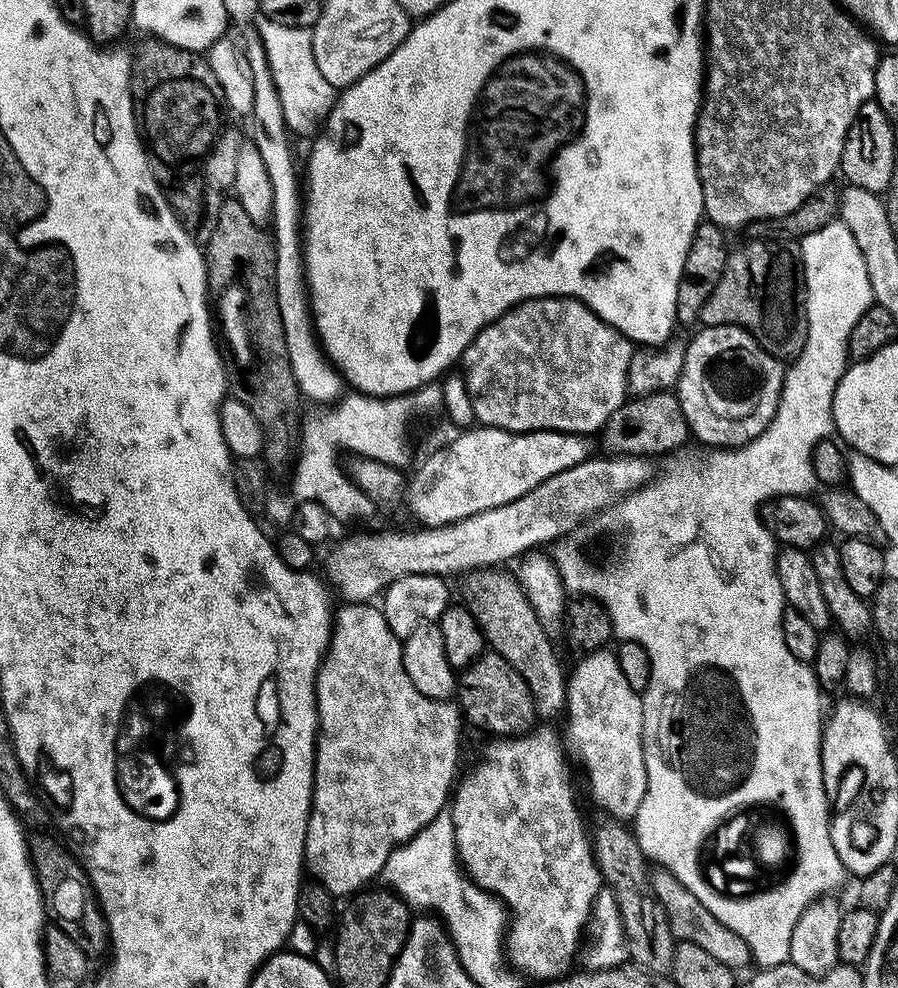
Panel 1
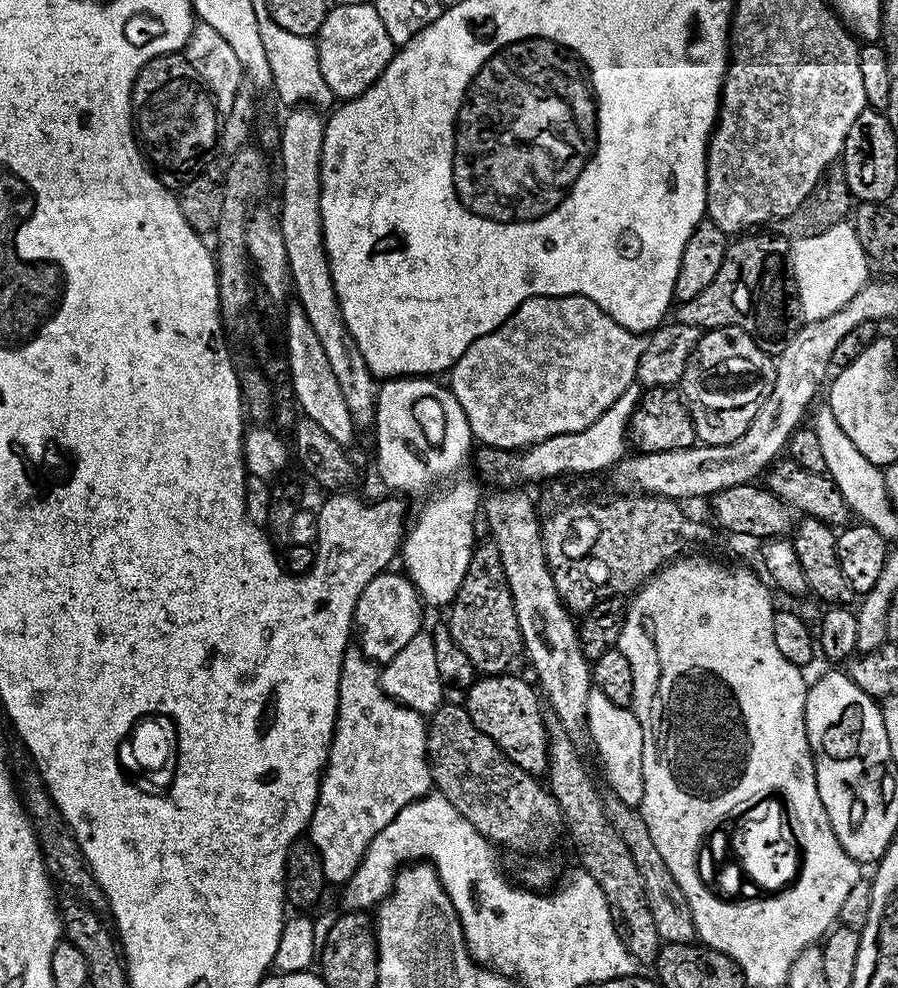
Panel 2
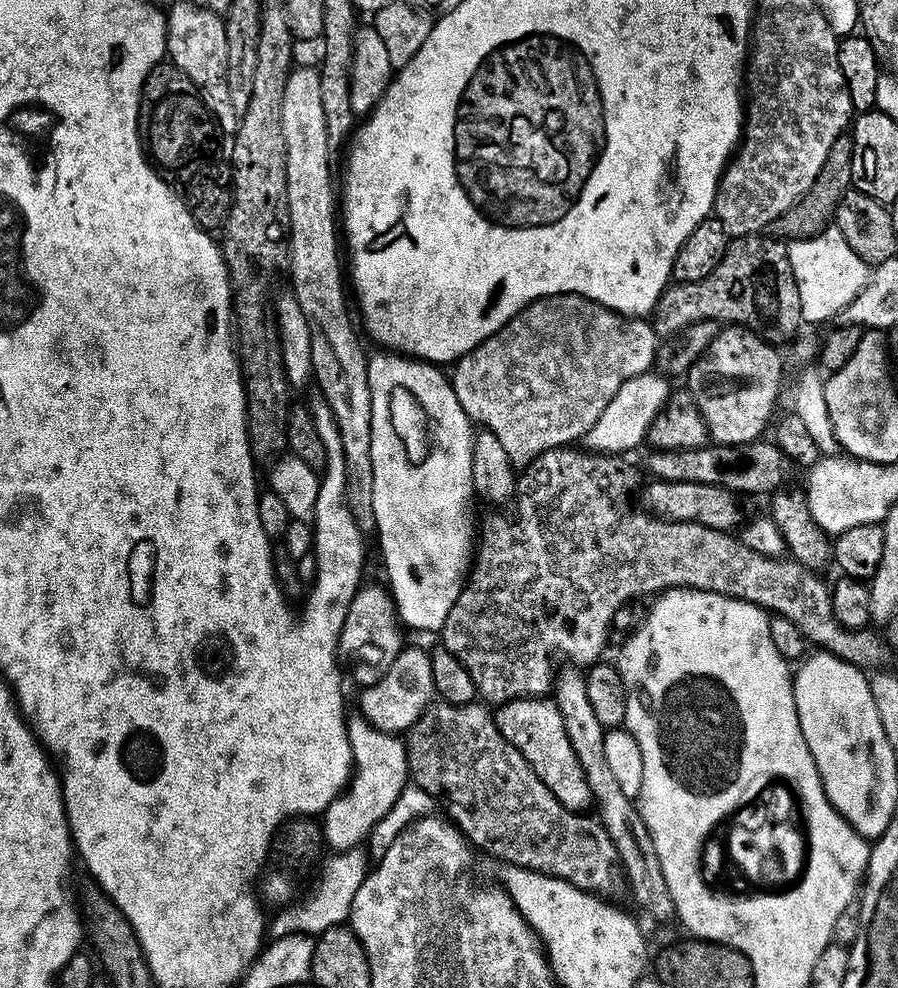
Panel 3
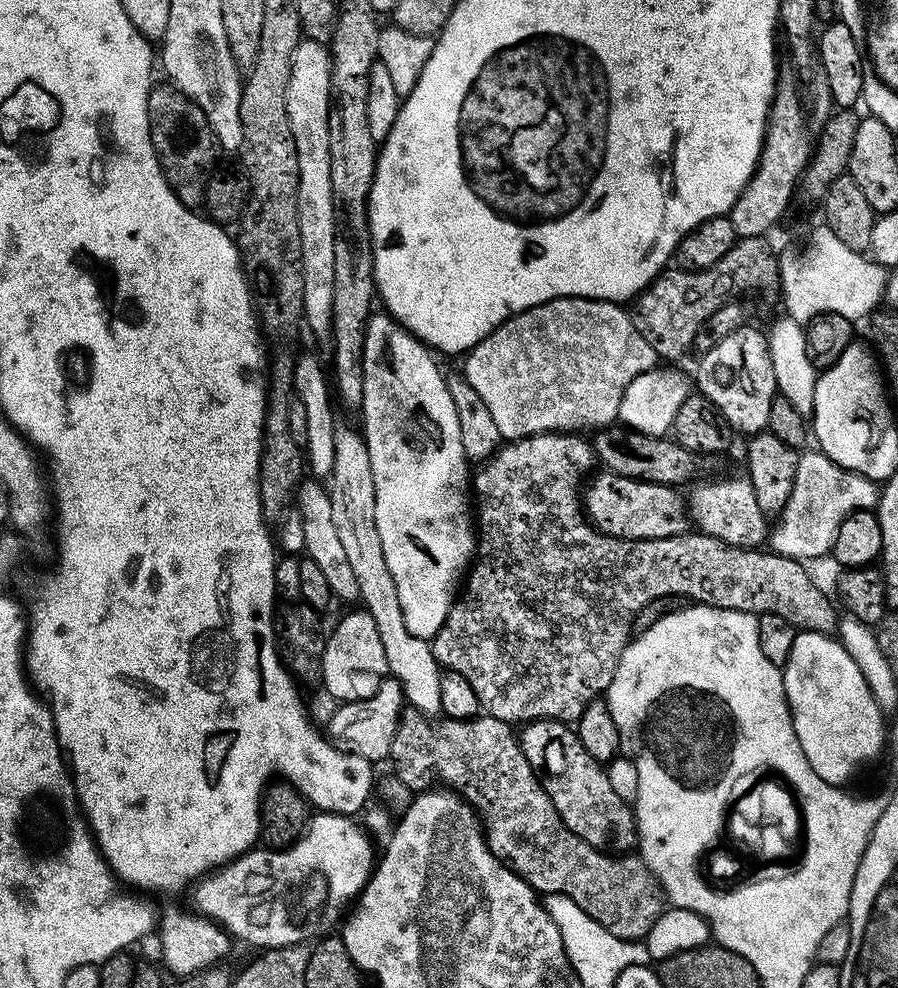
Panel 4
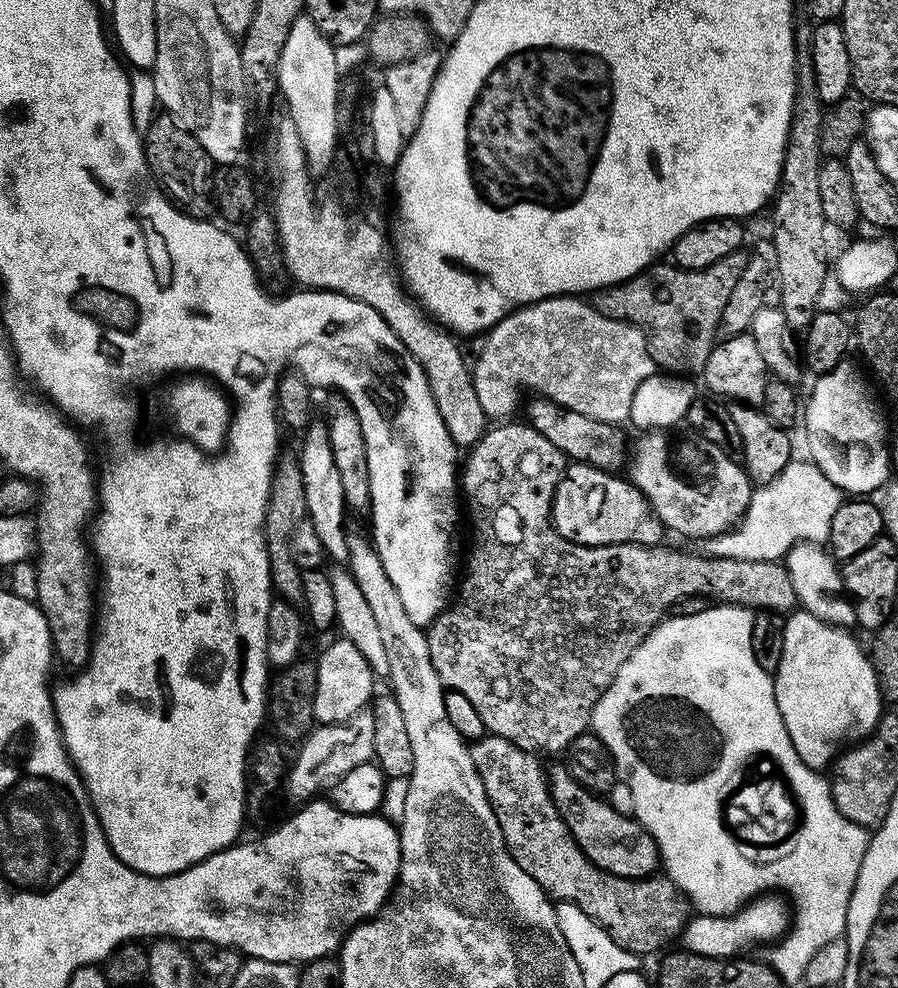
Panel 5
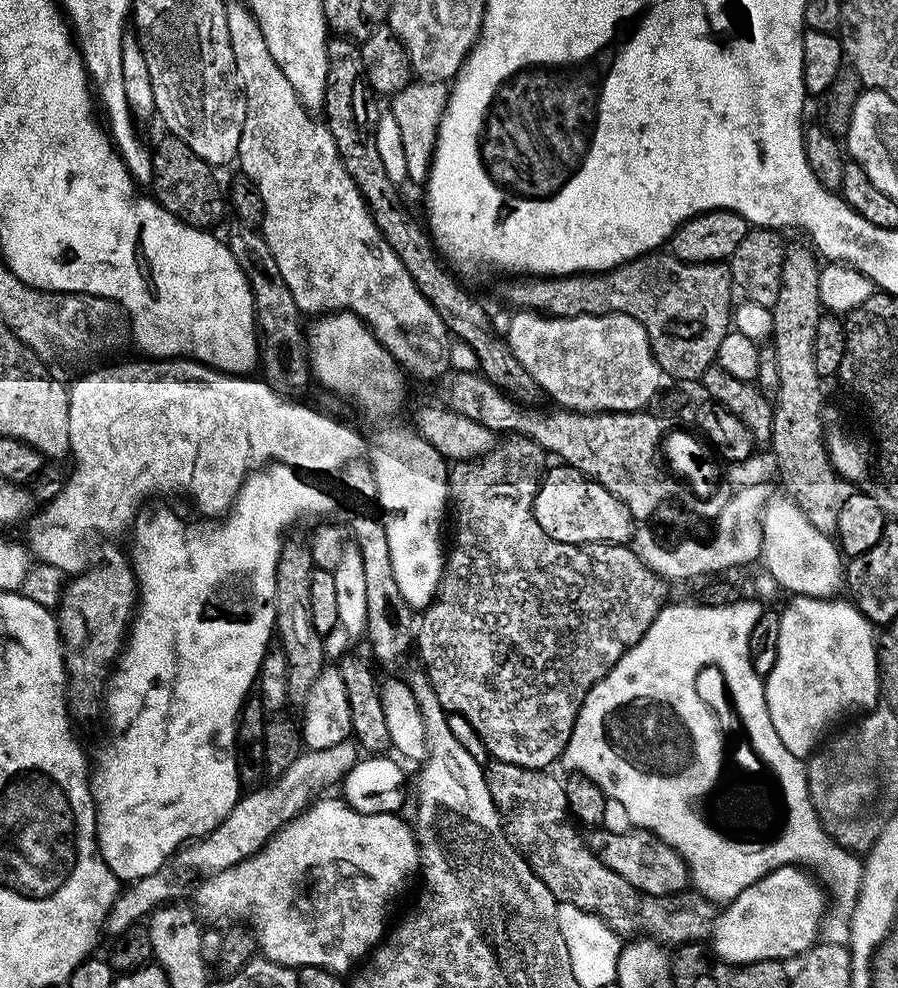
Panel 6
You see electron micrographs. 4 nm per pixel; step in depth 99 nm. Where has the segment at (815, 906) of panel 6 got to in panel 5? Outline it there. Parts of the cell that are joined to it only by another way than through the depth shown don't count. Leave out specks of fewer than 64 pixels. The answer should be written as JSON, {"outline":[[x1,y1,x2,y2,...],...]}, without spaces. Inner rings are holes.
{"outline":[[761,894,756,899,749,900,740,911,733,912,731,916,693,915,684,928,682,941,684,940,683,947,694,954,732,958,743,953,740,951,751,944,767,945,779,940,789,927,789,905,779,895]]}

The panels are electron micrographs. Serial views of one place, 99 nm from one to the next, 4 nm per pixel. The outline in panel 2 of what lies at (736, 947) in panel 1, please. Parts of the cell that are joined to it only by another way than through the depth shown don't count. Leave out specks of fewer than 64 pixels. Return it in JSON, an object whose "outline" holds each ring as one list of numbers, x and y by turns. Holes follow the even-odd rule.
{"outline":[[615,798,605,799,604,808,610,822,625,840,630,855,634,858,639,873,642,874,646,902,661,941,670,944,693,943,697,939,697,935,696,926,692,923,692,911,678,886,678,882,674,882,674,874,670,874,670,866,666,866,658,846,654,846,654,838,650,838,650,830,646,826,644,816,640,813,639,808,632,808,626,802]]}

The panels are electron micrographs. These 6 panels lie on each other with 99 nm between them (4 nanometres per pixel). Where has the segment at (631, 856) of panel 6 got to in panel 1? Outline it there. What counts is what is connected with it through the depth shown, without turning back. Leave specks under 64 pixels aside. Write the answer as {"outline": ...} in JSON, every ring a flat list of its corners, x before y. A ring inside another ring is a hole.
{"outline":[[491,650,485,651,469,668,459,673,454,696,463,719,467,723,469,720,474,727,489,732,487,735,492,738,519,736,529,731,538,720,530,686,506,658]]}

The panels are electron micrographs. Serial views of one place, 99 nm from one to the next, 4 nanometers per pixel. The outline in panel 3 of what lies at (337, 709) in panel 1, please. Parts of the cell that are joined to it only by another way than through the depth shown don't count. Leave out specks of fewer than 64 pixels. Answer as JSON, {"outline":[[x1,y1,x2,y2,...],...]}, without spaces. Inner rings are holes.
{"outline":[[359,714,349,715,348,741,352,751,352,774,347,788,330,802,322,814,324,843,333,853,363,845,372,828,398,801,409,783,408,750,399,735,378,730]]}

